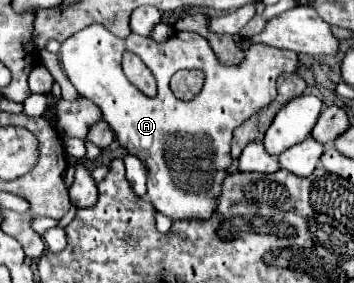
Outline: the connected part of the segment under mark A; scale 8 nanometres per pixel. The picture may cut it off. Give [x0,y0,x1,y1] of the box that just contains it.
[59,28,299,220]

